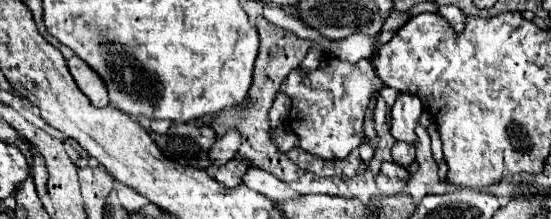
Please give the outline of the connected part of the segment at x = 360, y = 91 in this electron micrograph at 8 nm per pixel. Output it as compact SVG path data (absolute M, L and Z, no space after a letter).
M330 58L312 72L302 72L298 68L290 72L286 84L282 84L280 88L292 98L286 126L298 134L298 146L302 146L302 150L322 156L326 160L342 160L362 142L364 110L370 92L376 92L380 88L384 88L384 84L372 70L370 60L350 64Z

